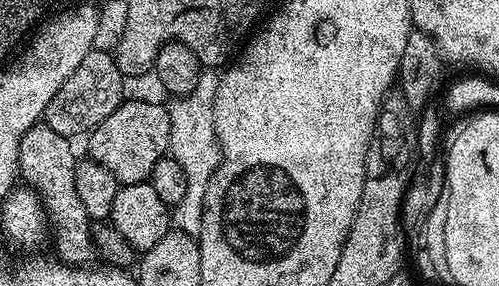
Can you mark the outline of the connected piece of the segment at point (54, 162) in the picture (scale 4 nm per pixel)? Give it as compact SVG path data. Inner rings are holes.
M44 125L30 127L21 137L21 149L19 150L19 175L22 182L31 190L39 192L39 197L43 201L49 216L49 227L53 232L53 243L55 239L55 251L62 262L73 266L82 267L90 264L96 258L95 237L93 234L93 220L89 213L85 213L85 205L81 202L81 197L77 193L77 185L73 185L73 173L77 162L77 154L71 148L72 140L58 133L53 133L52 129Z

